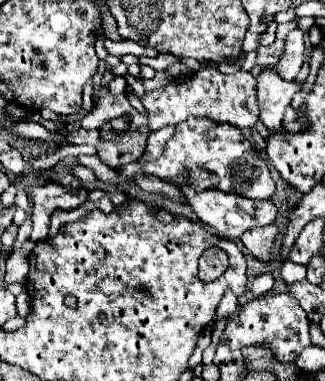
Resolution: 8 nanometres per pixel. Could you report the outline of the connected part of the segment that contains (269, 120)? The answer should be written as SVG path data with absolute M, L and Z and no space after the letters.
M265 66L265 70L257 76L257 106L259 120L265 124L267 130L283 132L283 110L289 108L293 94L299 90L301 84L287 82L279 76L275 66Z

